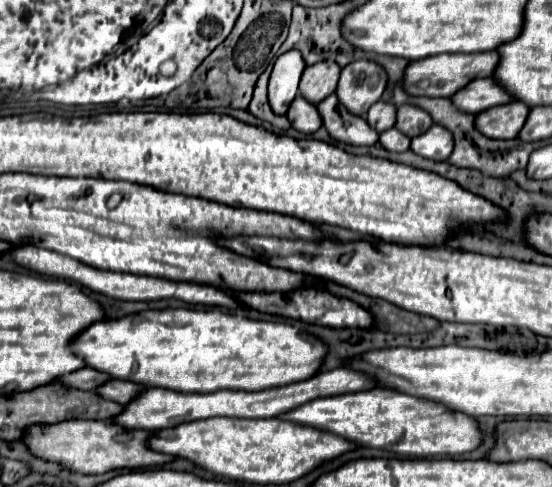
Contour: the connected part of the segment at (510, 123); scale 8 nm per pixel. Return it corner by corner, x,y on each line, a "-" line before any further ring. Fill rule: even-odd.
516,102
494,106
476,114
476,128
488,138
516,138
528,118
528,112
530,108

